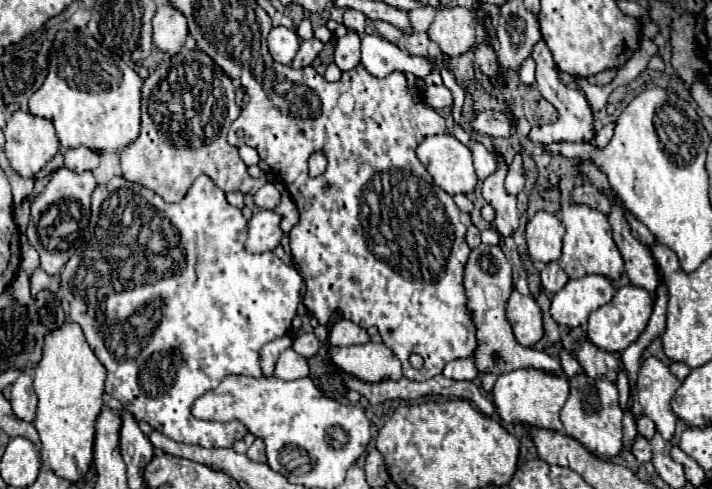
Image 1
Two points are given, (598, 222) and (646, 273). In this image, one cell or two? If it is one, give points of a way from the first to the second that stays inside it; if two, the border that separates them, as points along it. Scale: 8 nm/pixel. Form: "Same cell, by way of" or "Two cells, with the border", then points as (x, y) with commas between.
Two cells, with the border (608, 216), (610, 225), (612, 226), (614, 241), (616, 242), (616, 245), (618, 246), (618, 251), (620, 251), (620, 255), (624, 260), (624, 275)

